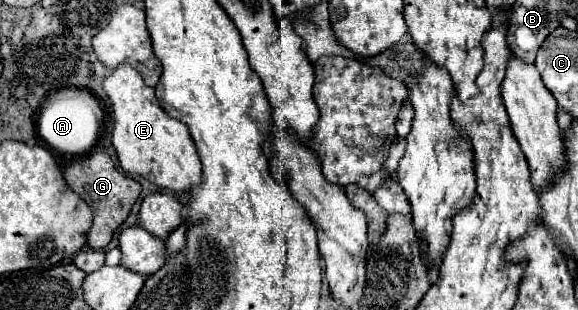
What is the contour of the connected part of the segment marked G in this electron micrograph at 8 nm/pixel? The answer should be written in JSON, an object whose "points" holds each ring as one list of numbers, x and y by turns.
{"points":[[96,151,86,159,78,159,78,161,70,163,64,171,64,179,76,195,80,195,90,207,94,207,94,223,86,235,86,243,92,249,104,249,110,243,114,231,128,217,136,199,140,197,140,189,142,189,140,183,134,181,132,177,120,173,106,151]]}

